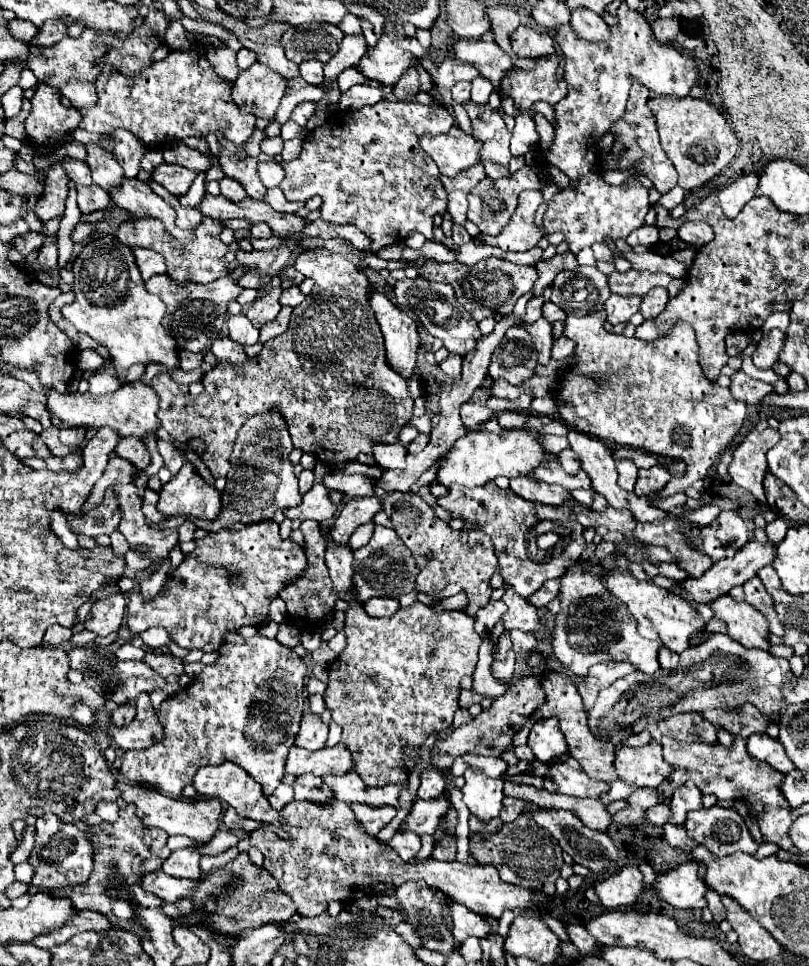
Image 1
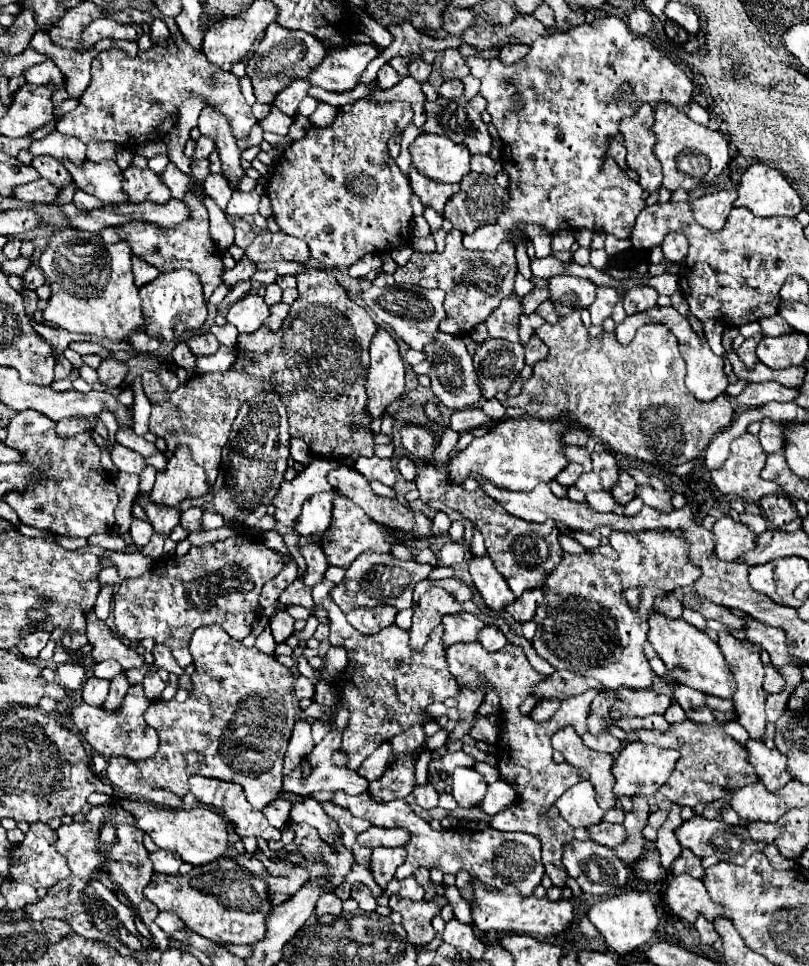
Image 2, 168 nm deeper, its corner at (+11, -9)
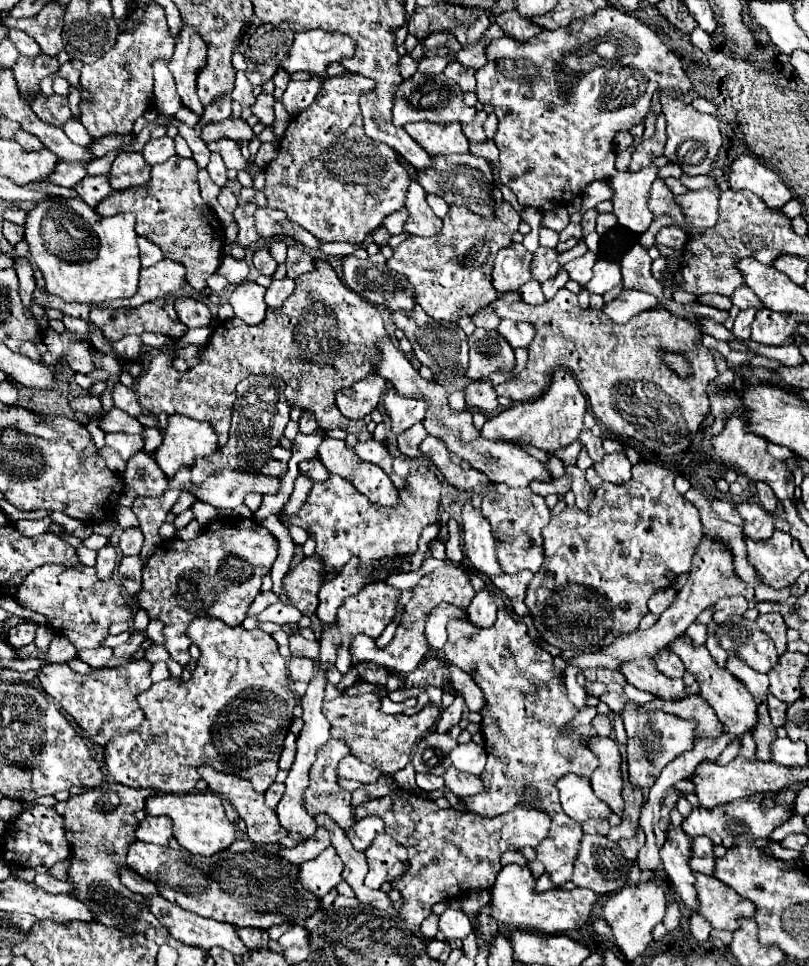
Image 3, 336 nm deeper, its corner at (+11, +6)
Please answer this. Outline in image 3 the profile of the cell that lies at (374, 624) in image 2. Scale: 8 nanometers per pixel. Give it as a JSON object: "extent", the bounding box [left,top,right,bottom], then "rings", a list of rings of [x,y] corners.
{"extent":[337,580,401,674],"rings":[[[379,580],[379,582],[375,582],[375,584],[365,586],[359,594],[349,596],[349,600],[343,602],[343,608],[339,608],[339,612],[337,612],[337,616],[339,616],[337,628],[339,628],[341,636],[343,636],[343,644],[341,644],[339,652],[337,652],[337,668],[339,668],[343,674],[347,674],[349,668],[351,668],[351,662],[349,662],[349,642],[351,642],[351,638],[353,638],[355,634],[367,634],[367,636],[371,636],[371,638],[379,638],[381,632],[387,628],[387,624],[389,624],[389,622],[395,618],[395,614],[397,614],[399,594],[401,594],[401,590],[397,590],[397,588],[389,586],[389,584],[385,584],[383,580]]]}

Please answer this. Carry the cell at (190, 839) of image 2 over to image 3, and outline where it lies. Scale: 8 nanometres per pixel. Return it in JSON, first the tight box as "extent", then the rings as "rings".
{"extent":[145,794,235,856],"rings":[[[155,794],[145,800],[145,812],[149,816],[169,816],[173,820],[173,836],[191,854],[213,856],[219,850],[225,850],[235,840],[235,826],[227,820],[223,800],[215,794]]]}

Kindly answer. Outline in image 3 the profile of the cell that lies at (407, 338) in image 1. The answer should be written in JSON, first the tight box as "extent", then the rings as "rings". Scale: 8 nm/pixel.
{"extent":[335,372,387,420],"rings":[[[373,372],[363,380],[355,382],[353,386],[349,386],[347,390],[337,392],[335,404],[343,416],[351,420],[361,420],[363,416],[371,414],[377,408],[385,390],[387,390],[387,380],[383,380],[383,376]]]}

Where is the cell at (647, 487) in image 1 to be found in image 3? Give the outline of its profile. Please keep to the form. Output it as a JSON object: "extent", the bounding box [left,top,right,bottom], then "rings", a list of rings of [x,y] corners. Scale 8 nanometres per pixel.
{"extent":[595,454,631,484],"rings":[[[607,454],[601,464],[595,464],[595,470],[611,484],[625,484],[631,480],[631,462],[625,454]]]}

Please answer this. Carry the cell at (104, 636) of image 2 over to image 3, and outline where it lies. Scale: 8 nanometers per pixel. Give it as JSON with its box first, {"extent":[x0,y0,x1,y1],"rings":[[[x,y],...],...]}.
{"extent":[17,566,131,650],"rings":[[[41,566],[37,570],[33,570],[17,588],[17,600],[21,602],[21,606],[31,608],[35,612],[41,612],[47,616],[47,624],[53,626],[53,630],[65,638],[71,640],[71,644],[77,650],[85,650],[85,648],[99,648],[101,642],[105,640],[105,636],[109,634],[109,626],[115,622],[123,622],[131,616],[131,608],[125,606],[125,600],[121,596],[121,590],[117,590],[113,580],[101,582],[99,578],[95,578],[95,568],[91,566],[79,566],[79,568],[61,568],[61,566]]]}

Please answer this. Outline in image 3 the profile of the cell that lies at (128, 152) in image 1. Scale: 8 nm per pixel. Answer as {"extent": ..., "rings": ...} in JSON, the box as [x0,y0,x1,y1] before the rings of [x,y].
{"extent":[63,118,93,146],"rings":[[[71,118],[71,122],[67,122],[63,126],[63,132],[69,136],[71,142],[75,144],[83,144],[83,146],[91,146],[93,144],[93,138],[91,134],[85,130],[85,126],[77,120],[77,118]]]}

